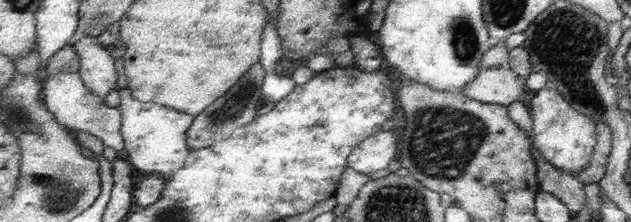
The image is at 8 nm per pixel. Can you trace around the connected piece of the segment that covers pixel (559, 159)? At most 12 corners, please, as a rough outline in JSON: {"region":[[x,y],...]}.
{"region":[[552,87],[530,99],[534,147],[563,173],[592,164],[597,122]]}

